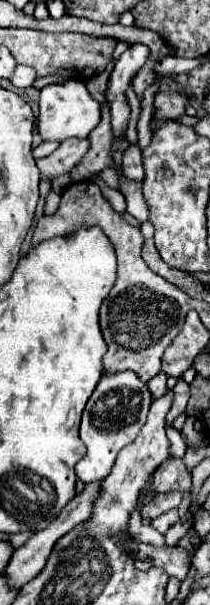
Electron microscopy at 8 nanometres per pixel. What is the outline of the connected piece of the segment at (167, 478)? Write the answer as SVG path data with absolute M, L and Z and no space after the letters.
M171 458L171 460L165 460L155 476L153 476L153 486L151 490L155 492L181 492L183 494L183 502L181 502L181 508L183 512L189 510L189 504L191 504L191 474L189 470L185 468L183 460L181 458Z

